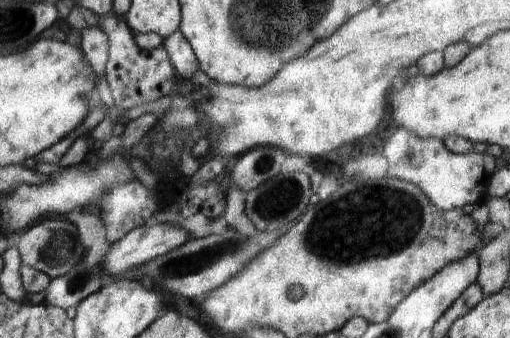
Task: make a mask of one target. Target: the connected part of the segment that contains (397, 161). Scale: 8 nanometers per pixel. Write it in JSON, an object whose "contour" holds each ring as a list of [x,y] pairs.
{"contour":[[[398,127],[384,145],[383,155],[389,165],[388,176],[417,185],[438,209],[450,211],[452,208],[474,205],[487,196],[488,185],[485,182],[487,171],[484,168],[486,154],[473,151],[455,154],[446,149],[442,140],[422,139],[417,134]]]}

